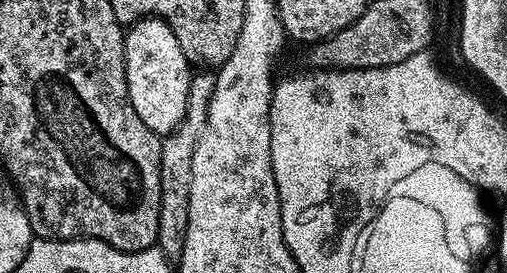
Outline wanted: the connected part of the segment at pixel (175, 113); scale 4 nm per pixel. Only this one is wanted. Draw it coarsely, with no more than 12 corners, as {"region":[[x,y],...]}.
{"region":[[171,26],[124,33],[135,114],[173,132],[189,105],[189,59]]}

